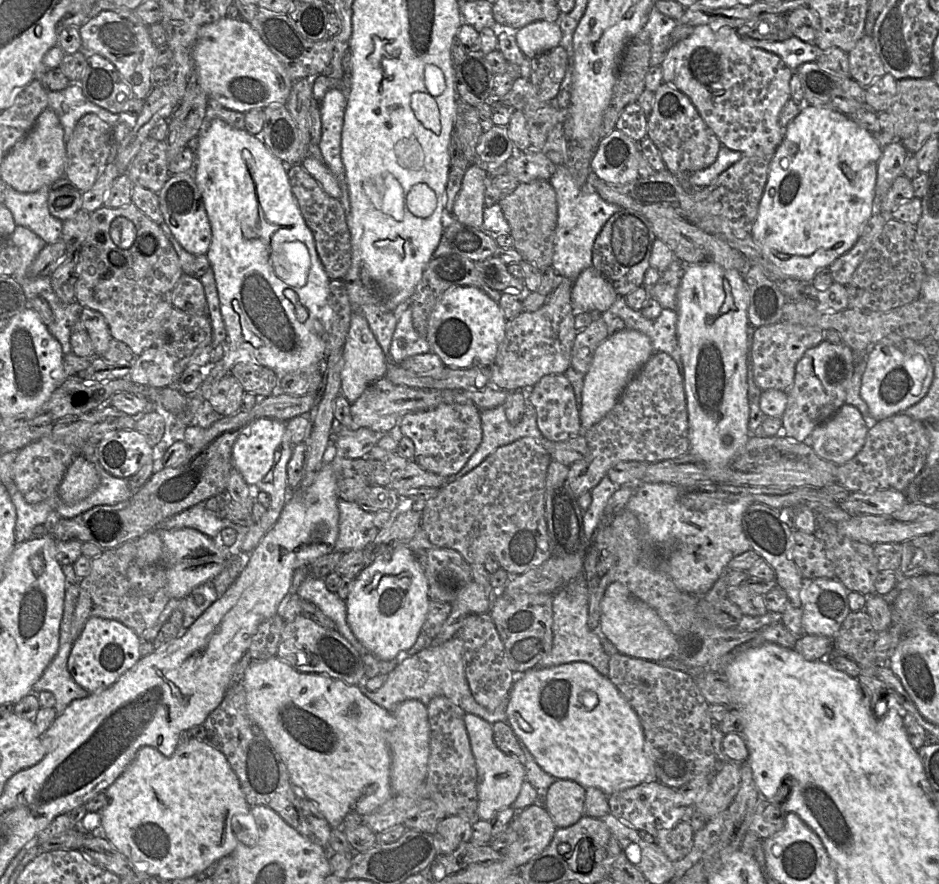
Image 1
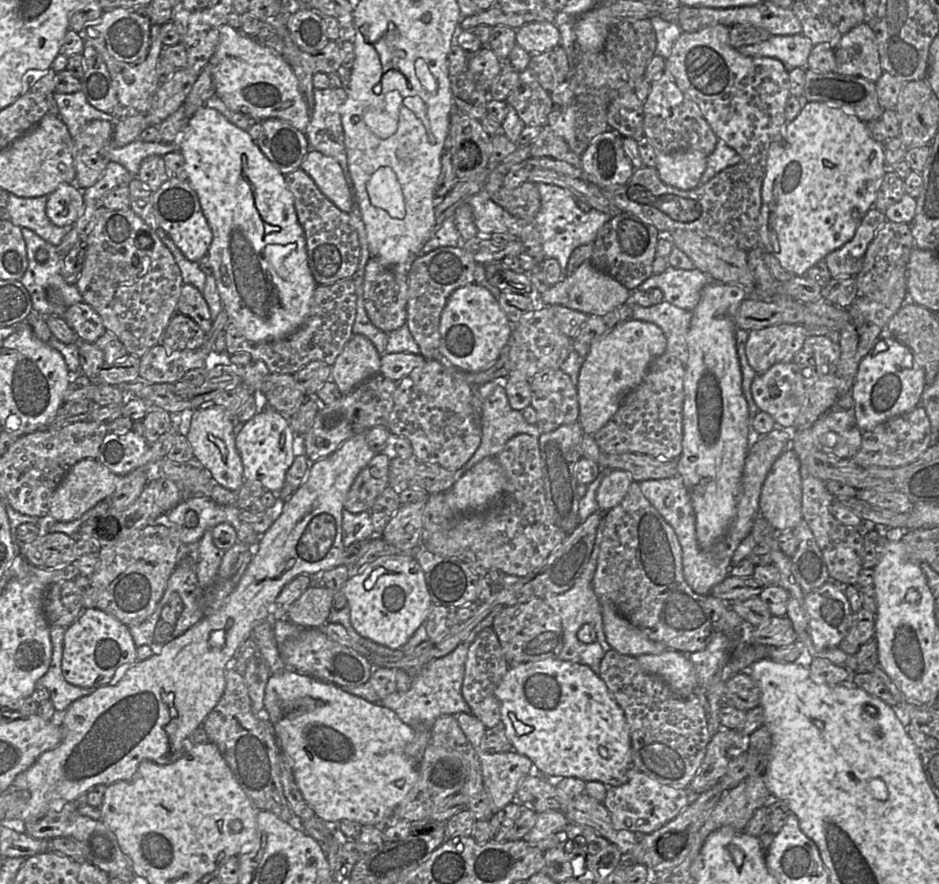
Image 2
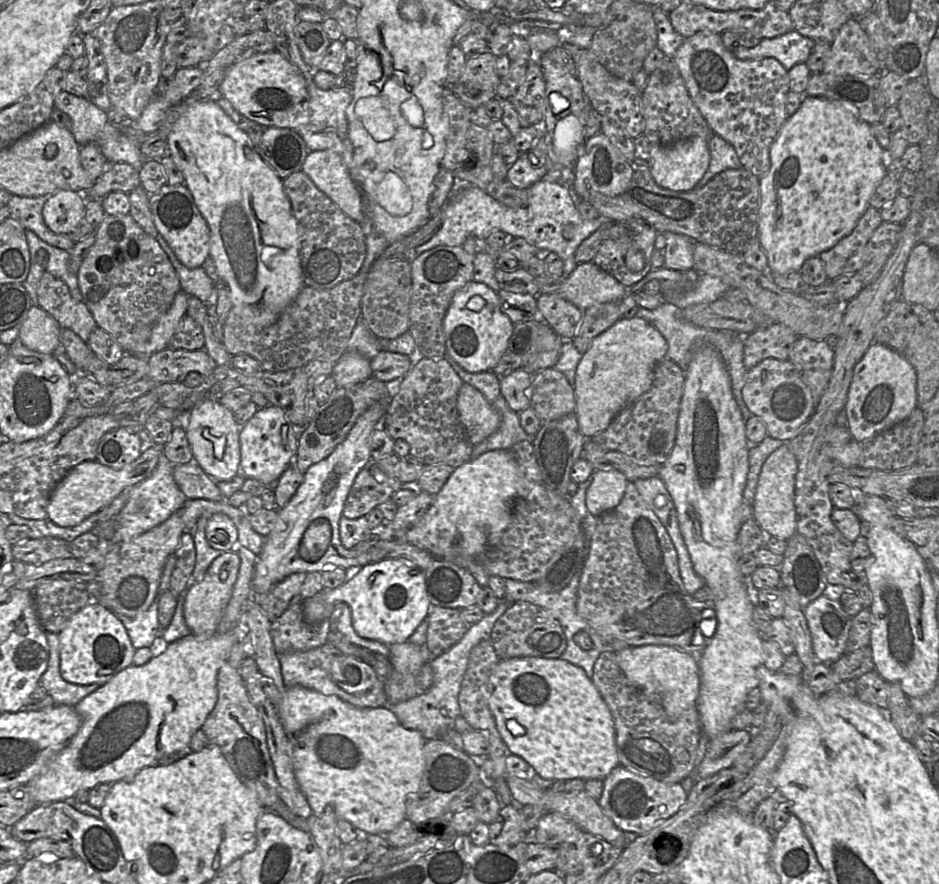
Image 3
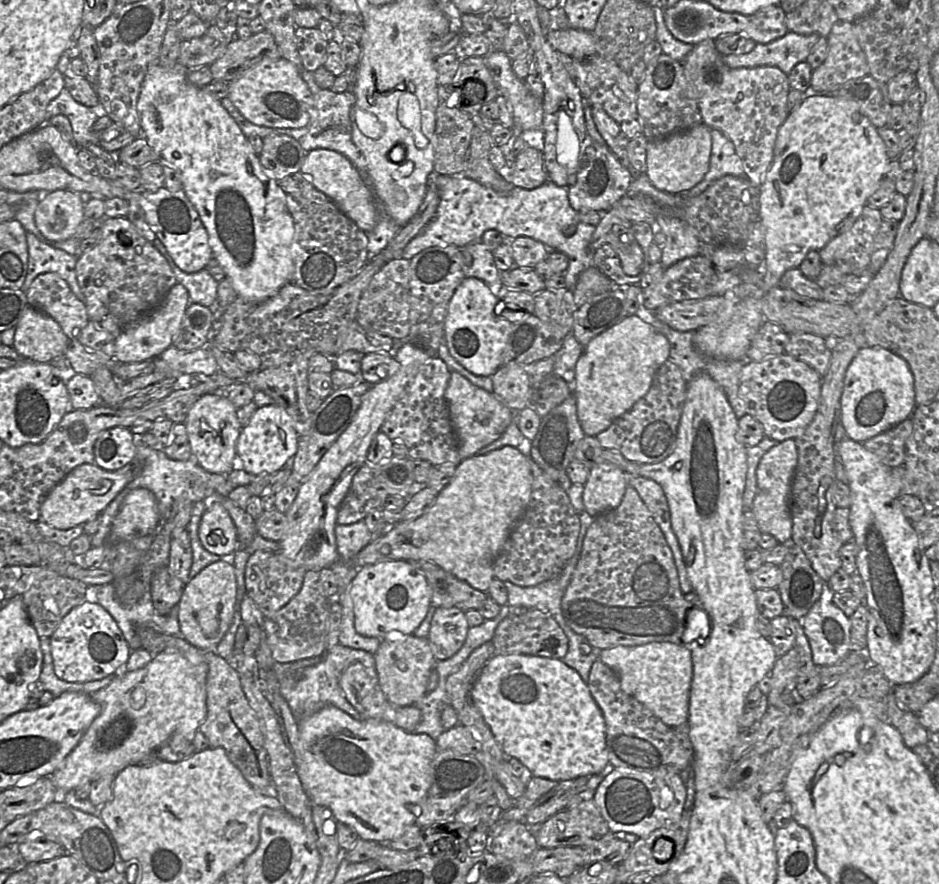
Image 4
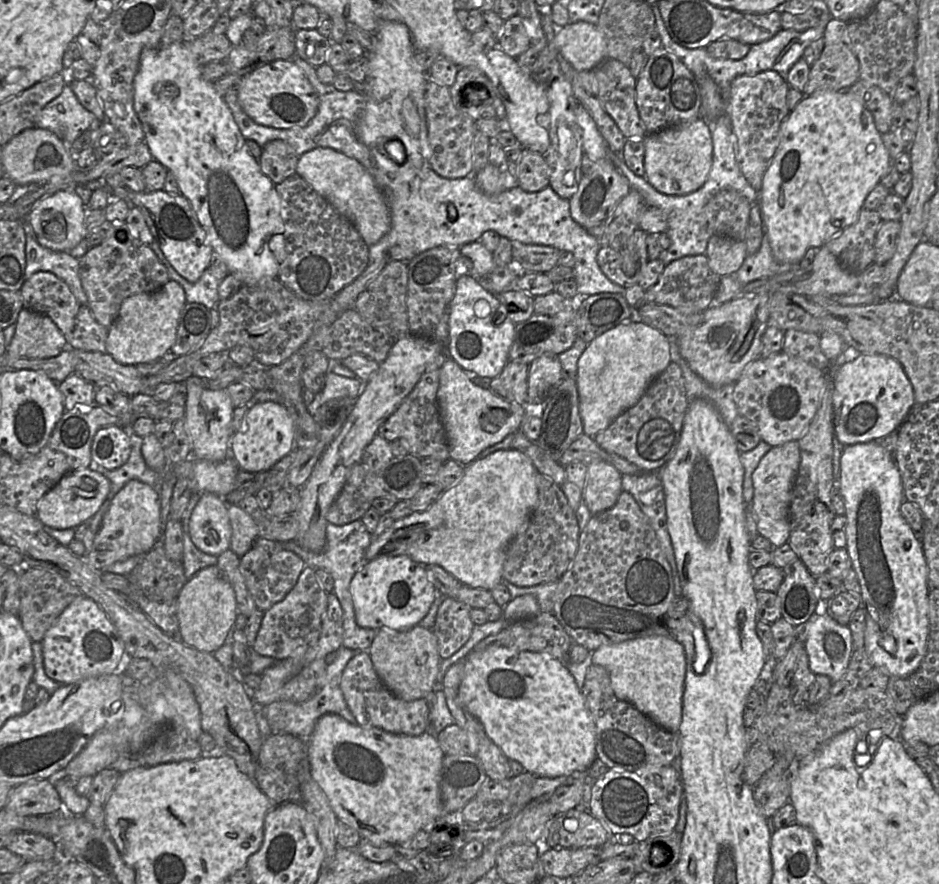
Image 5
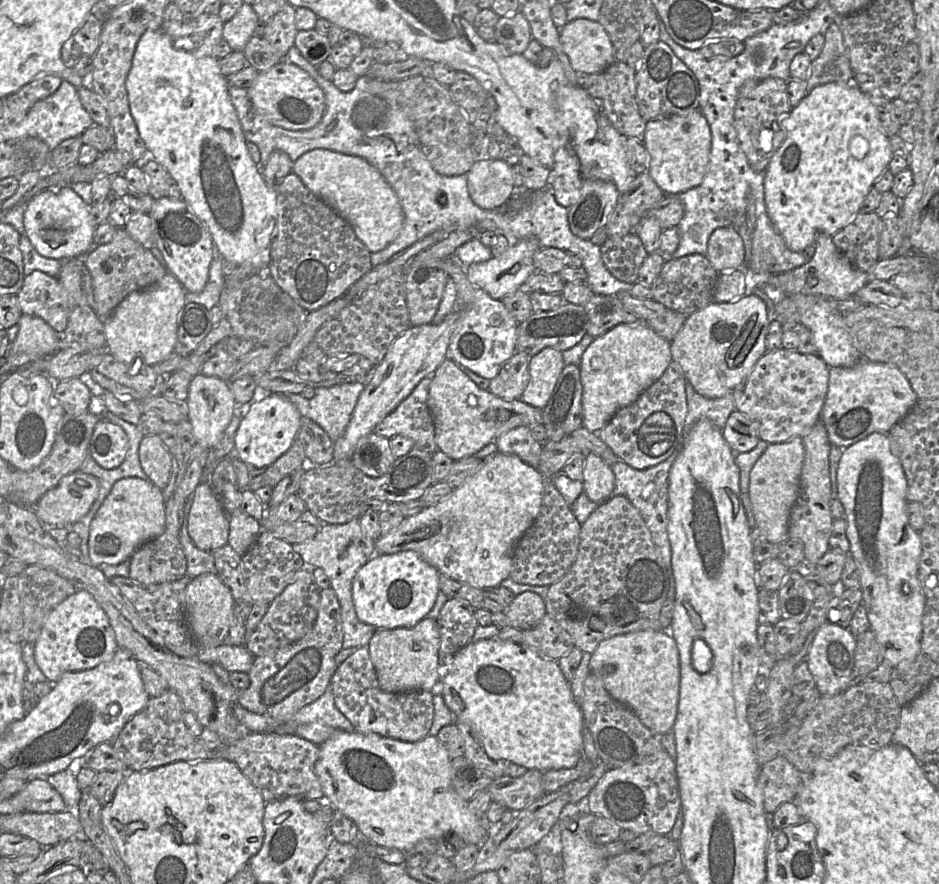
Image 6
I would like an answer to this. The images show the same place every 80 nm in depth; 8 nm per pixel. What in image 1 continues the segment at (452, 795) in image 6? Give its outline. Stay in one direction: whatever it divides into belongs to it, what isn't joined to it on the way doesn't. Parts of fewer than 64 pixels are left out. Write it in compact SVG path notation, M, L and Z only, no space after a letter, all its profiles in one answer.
M276 656L266 660L252 660L245 670L243 684L246 691L248 714L262 728L266 737L279 753L287 767L291 783L299 787L305 798L316 805L332 829L340 828L347 814L357 813L361 816L368 814L394 795L390 785L391 752L388 746L388 734L396 727L397 719L392 712L377 705L365 696L359 686L349 685L342 680L326 675L299 672Z

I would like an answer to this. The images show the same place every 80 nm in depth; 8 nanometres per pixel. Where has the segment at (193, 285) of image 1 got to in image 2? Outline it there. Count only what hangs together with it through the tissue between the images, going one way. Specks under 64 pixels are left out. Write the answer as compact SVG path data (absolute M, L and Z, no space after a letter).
M183 283L177 312L193 319L206 334L210 332L213 321L209 307L202 293L193 285Z

